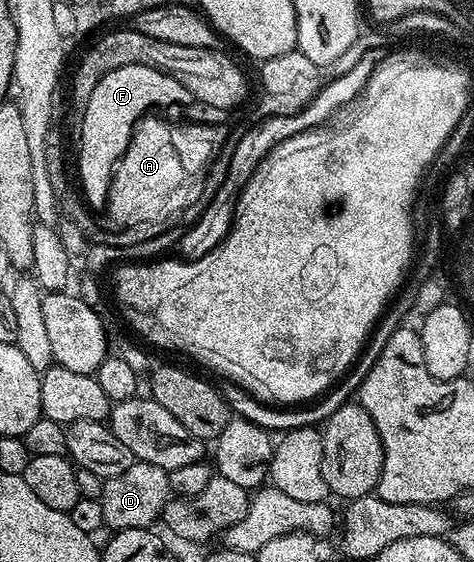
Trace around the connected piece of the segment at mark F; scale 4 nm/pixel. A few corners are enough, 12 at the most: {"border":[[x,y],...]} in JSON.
{"border":[[154,67],[110,71],[80,121],[80,189],[108,204],[112,172],[155,105],[188,105]]}

